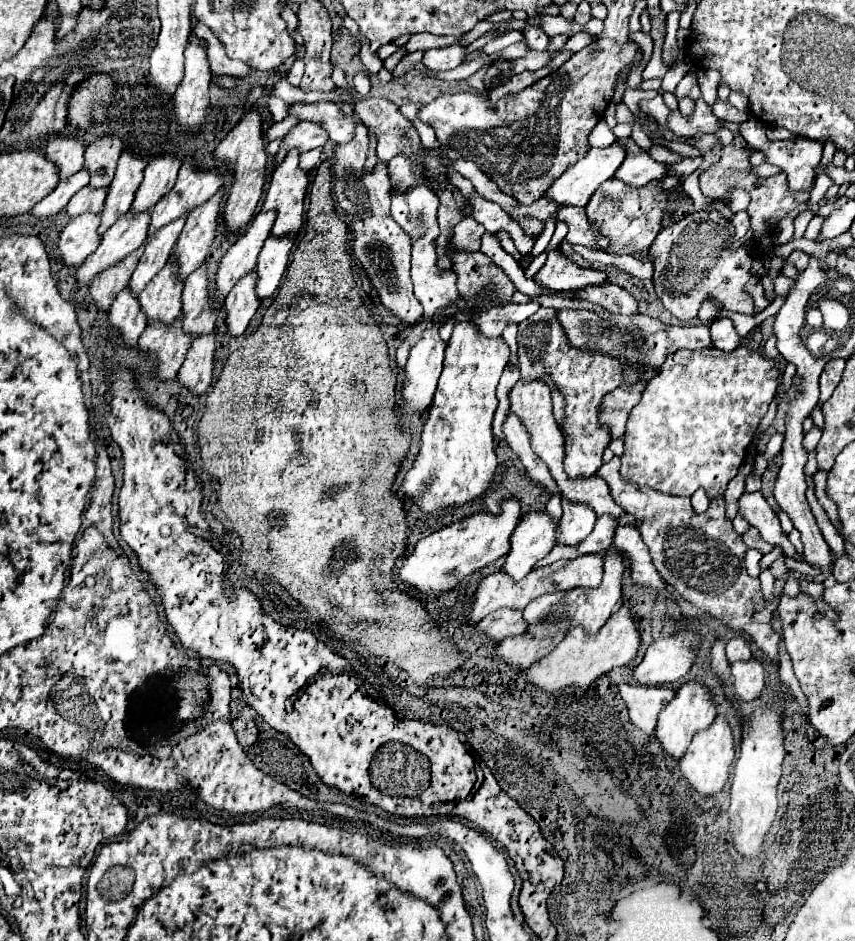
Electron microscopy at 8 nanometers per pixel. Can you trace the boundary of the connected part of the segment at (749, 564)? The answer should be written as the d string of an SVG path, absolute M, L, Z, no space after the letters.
M749 549L749 551L745 553L745 568L748 574L753 578L759 577L761 573L760 561L762 557L762 553L753 551L753 549Z

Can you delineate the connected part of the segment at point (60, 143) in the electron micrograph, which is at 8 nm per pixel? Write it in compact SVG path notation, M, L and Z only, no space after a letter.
M71 135L51 137L45 147L45 159L49 159L59 169L59 179L69 179L83 169L85 143L73 139Z

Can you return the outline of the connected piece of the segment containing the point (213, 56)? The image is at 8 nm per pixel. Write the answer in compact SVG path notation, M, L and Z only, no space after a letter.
M195 21L194 25L195 35L201 35L201 39L207 41L207 57L209 57L209 63L211 63L211 71L213 75L237 75L237 77L245 77L251 67L247 63L241 63L241 61L233 61L227 57L225 49L221 47L219 39L213 35L213 31L209 31L203 23Z

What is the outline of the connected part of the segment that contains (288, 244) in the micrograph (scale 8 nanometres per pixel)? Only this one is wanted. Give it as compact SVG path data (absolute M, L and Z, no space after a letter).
M269 237L265 241L265 245L259 253L257 267L255 267L255 273L257 273L255 295L257 295L257 299L269 297L277 289L277 285L285 273L289 251L291 251L293 243L295 243L295 239L291 239L291 237L281 237L281 239Z

